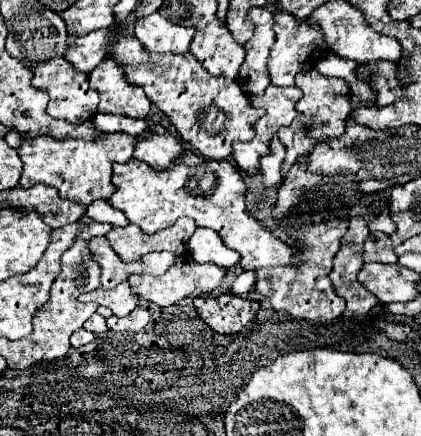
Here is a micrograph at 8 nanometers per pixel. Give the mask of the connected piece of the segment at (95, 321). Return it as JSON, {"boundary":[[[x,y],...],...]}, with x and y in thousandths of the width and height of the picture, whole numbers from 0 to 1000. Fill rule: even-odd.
{"boundary":[[[235,718],[216,722],[197,750],[202,750],[202,755],[211,755],[211,759],[221,759],[221,764],[230,764],[230,768],[254,759],[254,745],[249,745],[249,727],[240,727]]]}

